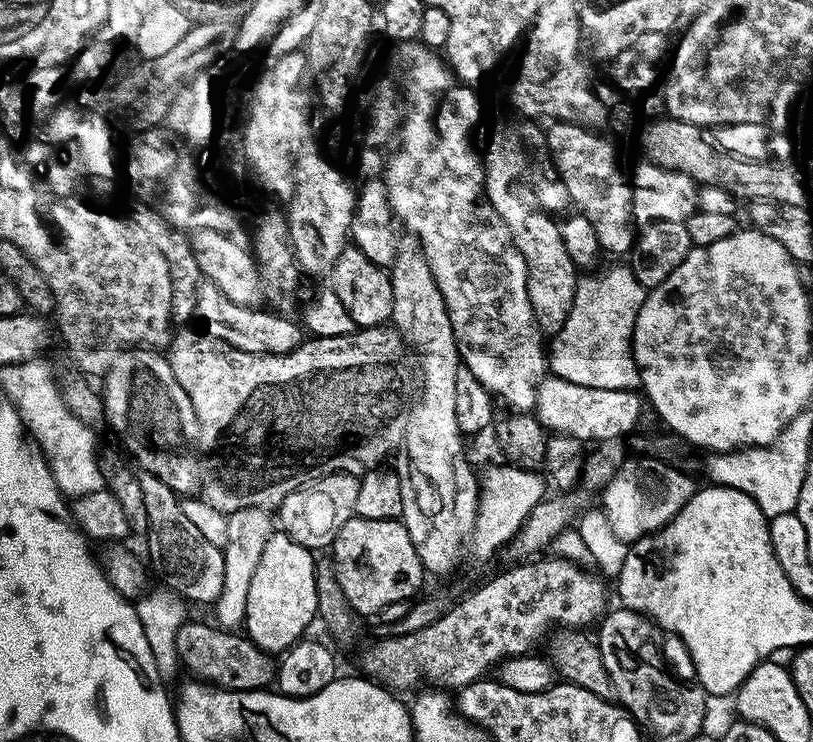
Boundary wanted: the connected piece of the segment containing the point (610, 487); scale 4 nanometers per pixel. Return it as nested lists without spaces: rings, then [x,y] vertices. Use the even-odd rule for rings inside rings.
[[[633,455],[625,461],[602,491],[602,510],[614,534],[626,542],[635,542],[643,536],[651,536],[659,528],[665,528],[680,513],[682,506],[690,502],[692,493],[697,491],[698,484],[686,473],[675,464],[650,456]]]

